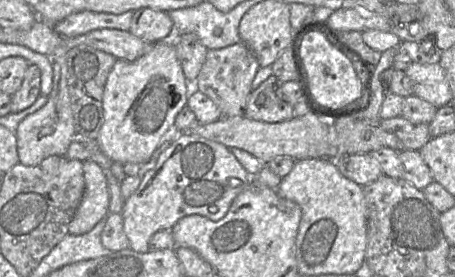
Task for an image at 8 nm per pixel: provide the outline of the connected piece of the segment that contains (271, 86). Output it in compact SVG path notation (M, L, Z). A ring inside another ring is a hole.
M272 74L257 89L252 90L247 100L244 116L267 123L293 118L293 106L287 102L283 94L282 83Z

